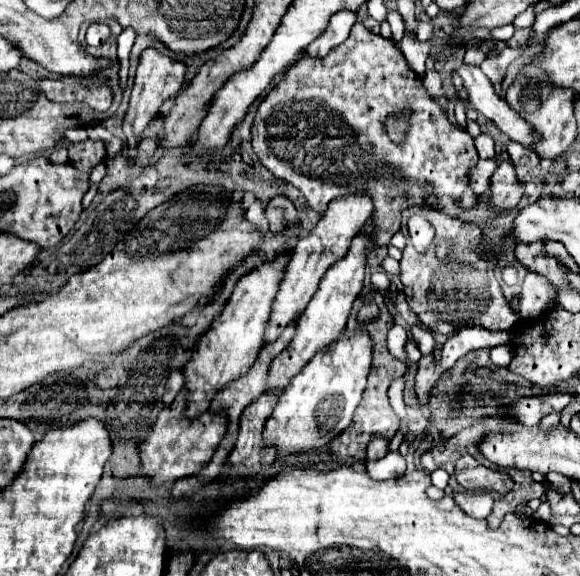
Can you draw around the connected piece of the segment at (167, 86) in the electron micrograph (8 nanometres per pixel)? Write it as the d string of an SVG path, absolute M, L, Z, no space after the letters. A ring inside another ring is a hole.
M149 49L147 57L139 59L139 67L137 67L137 75L135 75L135 85L131 91L131 99L129 99L129 109L125 113L123 119L123 133L125 133L125 141L129 145L129 157L135 157L135 145L139 143L139 135L141 131L149 125L151 119L155 119L159 115L161 105L175 97L179 93L179 89L185 83L185 63L183 61L175 61L169 55L163 55L157 49Z

